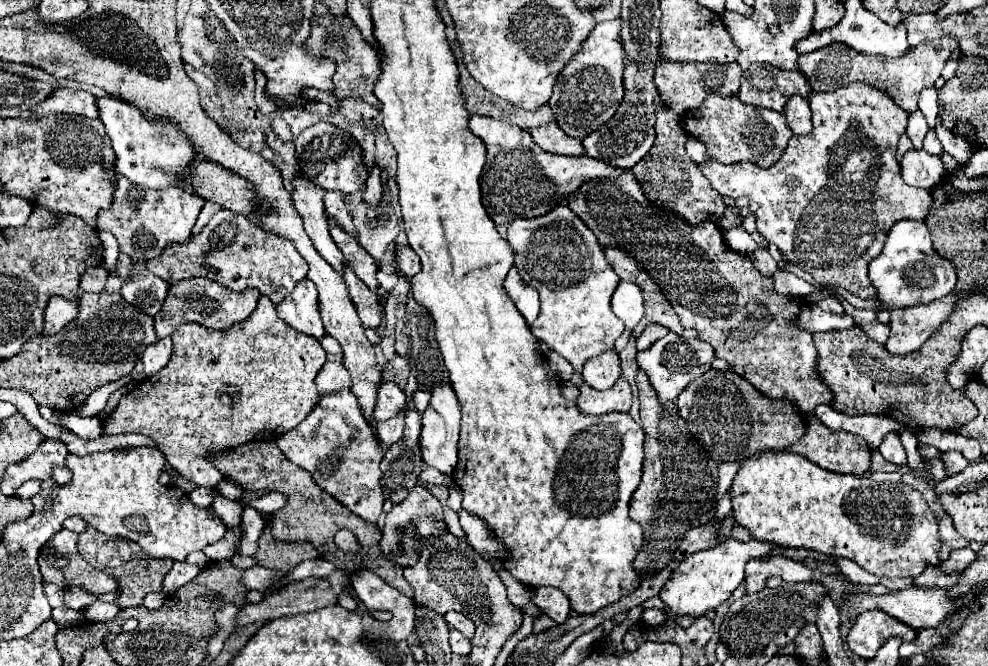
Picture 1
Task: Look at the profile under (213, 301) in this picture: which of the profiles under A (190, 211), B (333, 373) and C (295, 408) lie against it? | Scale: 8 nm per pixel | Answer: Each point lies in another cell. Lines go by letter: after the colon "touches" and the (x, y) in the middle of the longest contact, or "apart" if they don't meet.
A: apart
B: apart
C: touches (218, 329)

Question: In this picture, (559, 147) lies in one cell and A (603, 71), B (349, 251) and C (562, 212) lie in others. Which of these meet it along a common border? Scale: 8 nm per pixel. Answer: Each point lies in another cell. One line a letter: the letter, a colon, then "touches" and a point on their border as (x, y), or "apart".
A: touches (566, 133)
B: apart
C: apart

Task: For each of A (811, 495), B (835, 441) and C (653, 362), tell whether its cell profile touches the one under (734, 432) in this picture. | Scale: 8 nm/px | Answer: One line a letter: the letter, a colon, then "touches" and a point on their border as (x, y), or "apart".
A: touches (763, 451)
B: touches (804, 434)
C: touches (691, 381)

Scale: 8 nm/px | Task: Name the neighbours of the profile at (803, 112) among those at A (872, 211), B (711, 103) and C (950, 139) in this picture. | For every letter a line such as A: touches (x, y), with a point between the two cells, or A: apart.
A: touches (811, 119)
B: touches (787, 123)
C: apart

